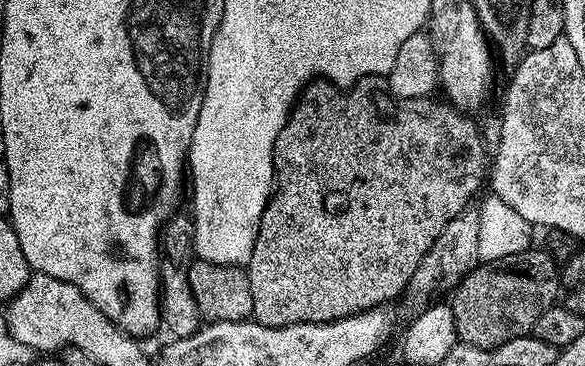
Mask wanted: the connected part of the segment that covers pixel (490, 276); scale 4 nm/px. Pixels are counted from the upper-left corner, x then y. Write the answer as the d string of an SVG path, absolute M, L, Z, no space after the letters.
M529 249L518 256L477 264L457 282L448 303L456 323L457 340L491 350L510 339L529 336L542 311L557 302L561 291L559 264L544 251Z

